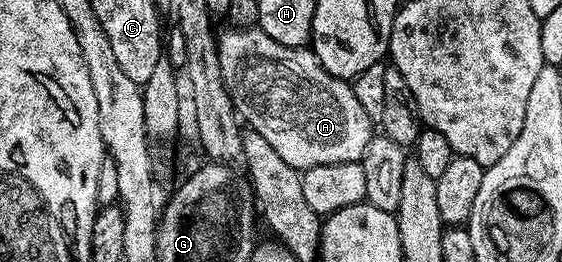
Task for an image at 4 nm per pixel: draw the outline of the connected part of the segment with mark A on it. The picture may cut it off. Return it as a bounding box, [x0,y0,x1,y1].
[217,28,372,172]

